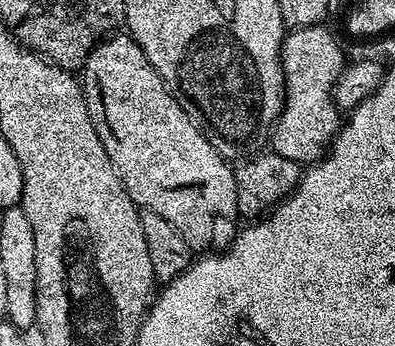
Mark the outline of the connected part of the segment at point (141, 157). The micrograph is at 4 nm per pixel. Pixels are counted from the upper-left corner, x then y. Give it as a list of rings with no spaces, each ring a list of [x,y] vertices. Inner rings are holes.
[[[112,33],[91,49],[91,55],[89,55],[81,67],[81,85],[83,87],[83,99],[87,101],[87,111],[95,125],[97,136],[109,156],[109,160],[113,164],[113,168],[117,172],[125,192],[129,192],[129,196],[135,201],[136,206],[143,210],[157,212],[157,216],[161,216],[169,224],[173,224],[173,228],[177,228],[177,232],[185,239],[188,246],[192,248],[198,247],[197,245],[203,246],[206,242],[213,241],[215,238],[215,218],[227,218],[230,214],[234,215],[236,213],[237,188],[235,187],[235,172],[232,163],[220,156],[217,148],[213,148],[213,144],[209,144],[209,140],[199,131],[199,127],[187,115],[185,108],[181,108],[179,101],[169,92],[169,88],[163,83],[161,76],[153,68],[153,64],[149,64],[145,52],[141,52],[141,48],[136,44],[130,33]]]

